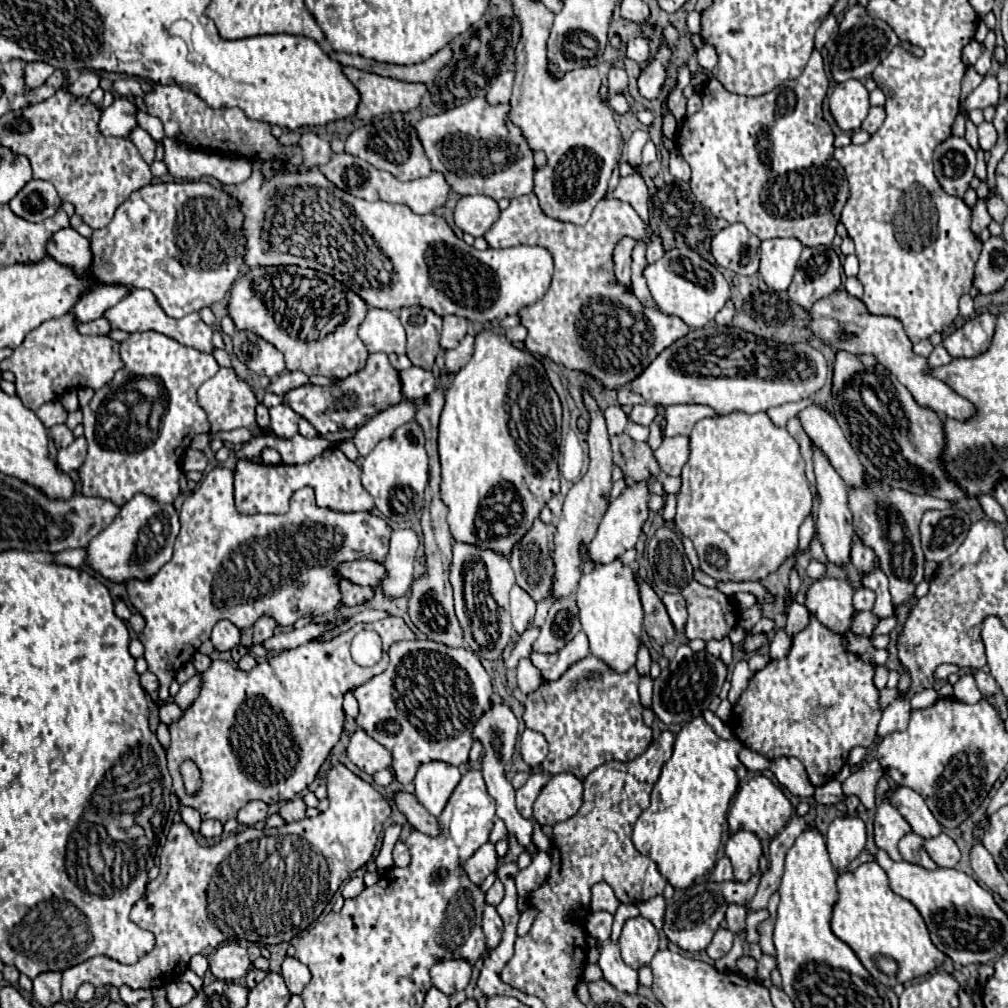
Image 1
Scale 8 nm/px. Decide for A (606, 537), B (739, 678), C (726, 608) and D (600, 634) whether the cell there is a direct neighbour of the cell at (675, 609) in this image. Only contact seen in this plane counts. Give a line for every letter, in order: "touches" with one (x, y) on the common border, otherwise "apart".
A: apart
B: apart
C: touches (686, 610)
D: apart

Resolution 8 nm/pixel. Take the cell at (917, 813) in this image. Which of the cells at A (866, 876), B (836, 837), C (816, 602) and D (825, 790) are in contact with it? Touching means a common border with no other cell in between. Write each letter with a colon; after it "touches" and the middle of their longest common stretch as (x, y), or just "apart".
A: apart
B: apart
C: apart
D: apart

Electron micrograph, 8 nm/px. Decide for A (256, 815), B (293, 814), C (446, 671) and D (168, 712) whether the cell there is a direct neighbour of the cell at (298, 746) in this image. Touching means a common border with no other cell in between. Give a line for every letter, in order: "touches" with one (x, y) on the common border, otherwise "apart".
A: touches (249, 802)
B: touches (292, 798)
C: touches (387, 662)
D: touches (177, 720)

